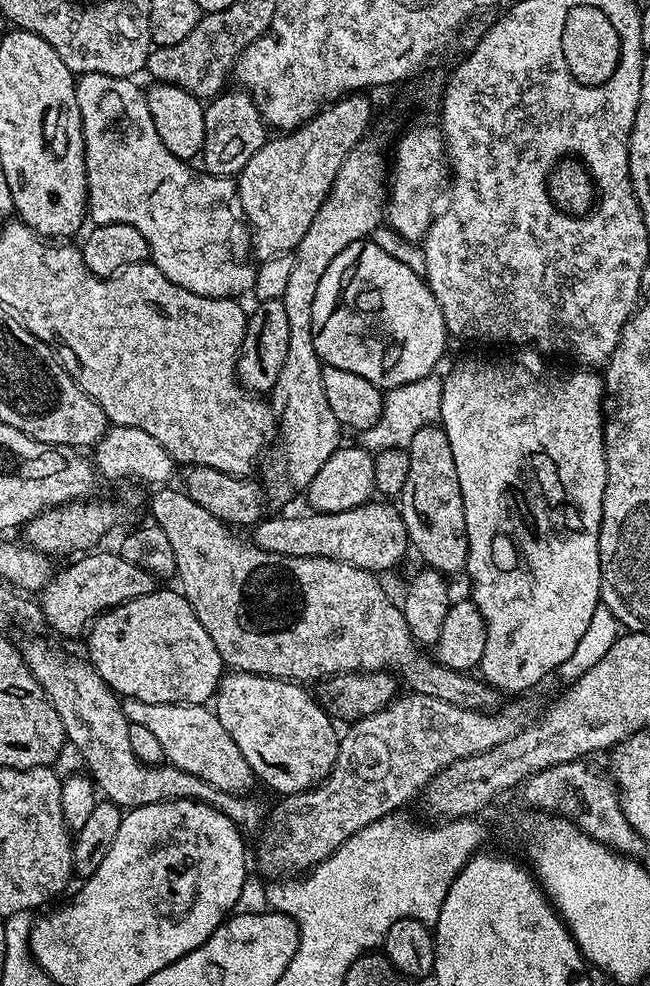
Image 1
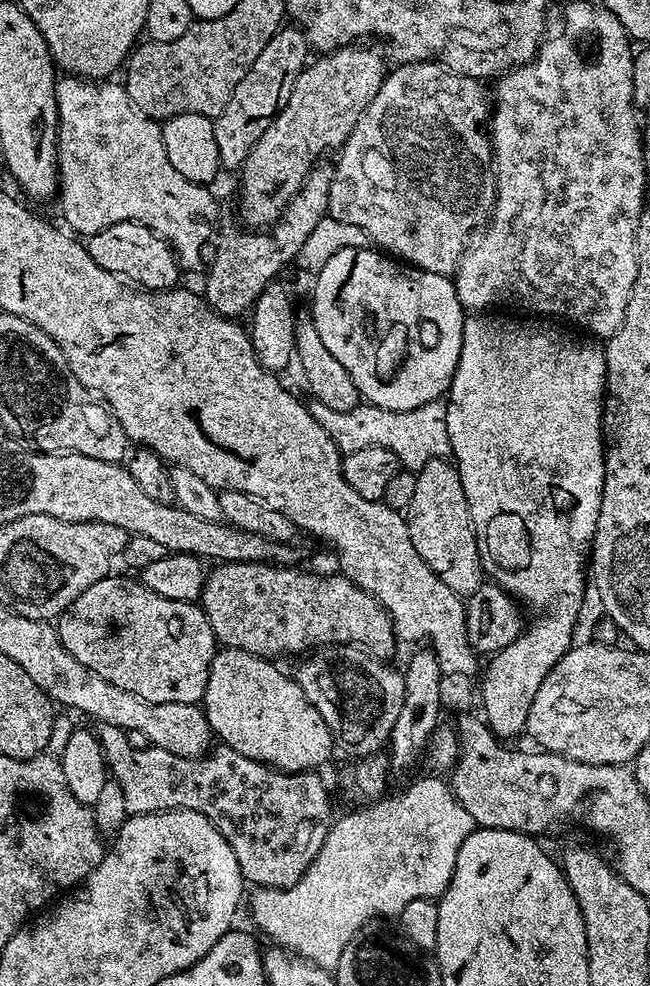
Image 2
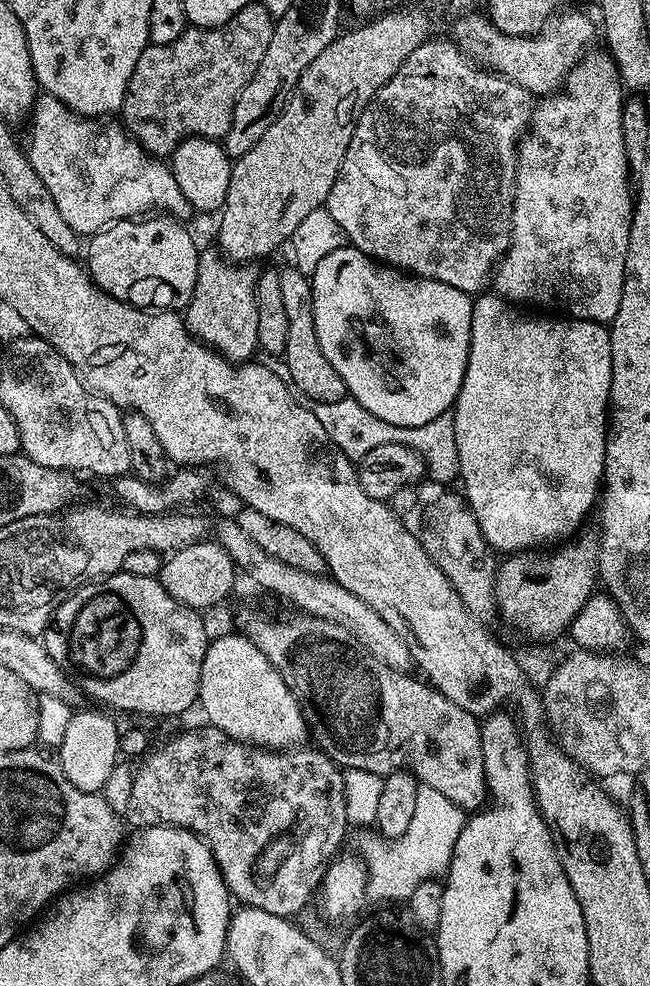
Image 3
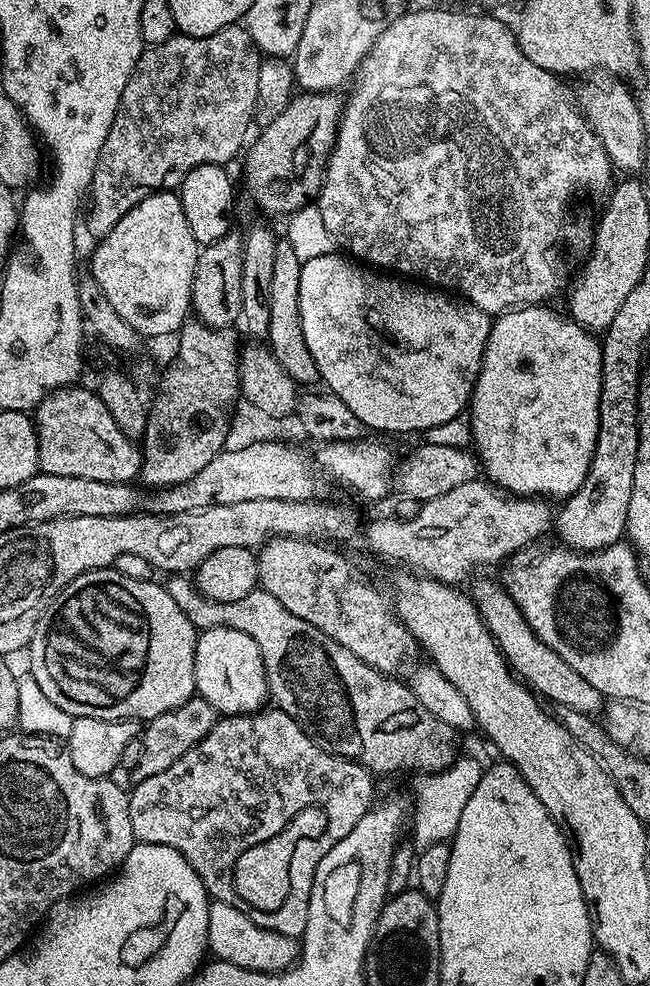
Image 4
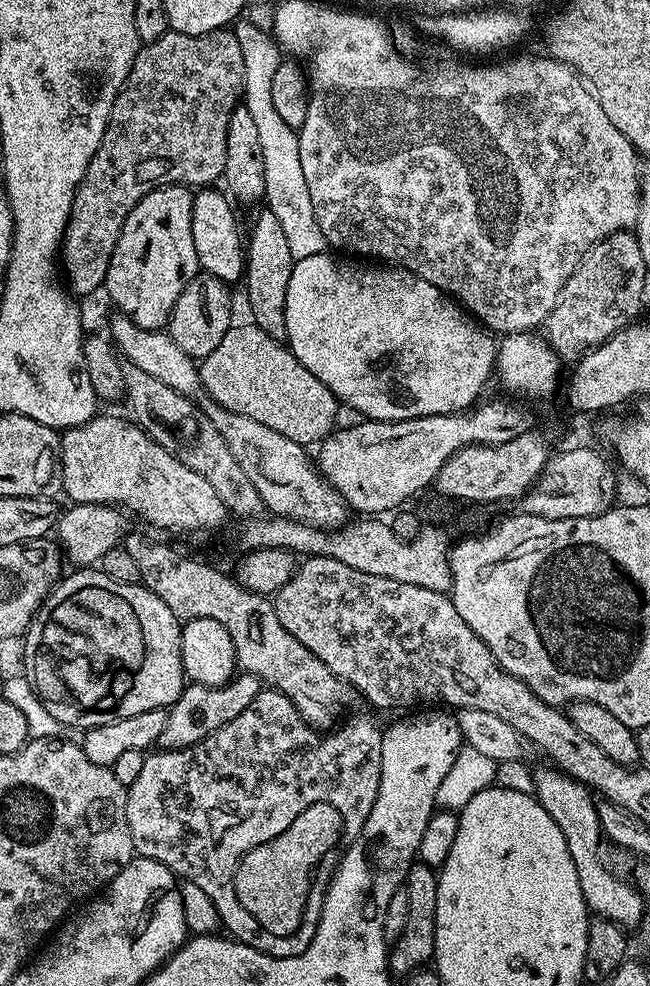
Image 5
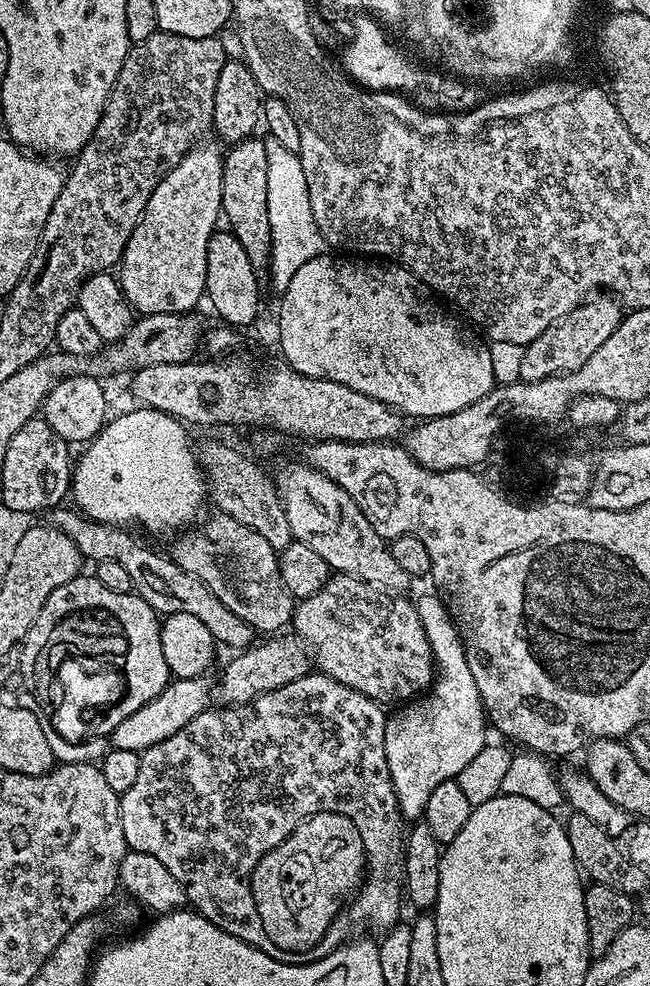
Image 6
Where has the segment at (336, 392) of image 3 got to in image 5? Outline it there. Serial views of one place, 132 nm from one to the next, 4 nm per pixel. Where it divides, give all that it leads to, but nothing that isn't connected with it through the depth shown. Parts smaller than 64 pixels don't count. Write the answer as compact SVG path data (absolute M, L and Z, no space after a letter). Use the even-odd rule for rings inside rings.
M261 210L256 216L246 240L245 249L246 300L250 308L251 321L275 340L285 341L287 336L285 322L286 289L289 286L290 274L293 273L295 260L287 245L282 222L274 214Z

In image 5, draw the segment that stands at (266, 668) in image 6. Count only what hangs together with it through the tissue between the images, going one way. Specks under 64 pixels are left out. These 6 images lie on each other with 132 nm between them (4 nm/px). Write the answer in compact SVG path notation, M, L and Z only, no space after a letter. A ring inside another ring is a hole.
M241 671L228 683L217 688L189 683L182 690L180 697L167 709L168 718L158 741L159 747L164 750L185 748L202 742L202 738L226 726L226 722L234 722L234 718L238 718L238 714L242 714L242 710L246 710L246 706L250 706L254 698L258 698L260 691L262 691L262 681L246 671Z

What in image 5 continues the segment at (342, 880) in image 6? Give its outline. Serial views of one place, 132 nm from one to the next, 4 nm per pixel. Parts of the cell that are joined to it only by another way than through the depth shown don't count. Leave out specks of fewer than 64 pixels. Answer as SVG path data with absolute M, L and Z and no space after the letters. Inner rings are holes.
M315 804L302 810L302 814L298 814L298 818L294 818L294 822L290 822L290 826L286 826L286 830L282 830L282 834L270 838L270 842L262 842L262 846L254 846L254 850L250 850L241 858L236 871L238 902L242 902L242 906L246 906L246 910L250 910L250 914L256 919L258 926L270 930L270 934L293 936L303 922L304 907L307 904L308 892L313 888L316 868L329 855L327 852L336 843L341 843L343 834L342 814L338 814L334 805Z

